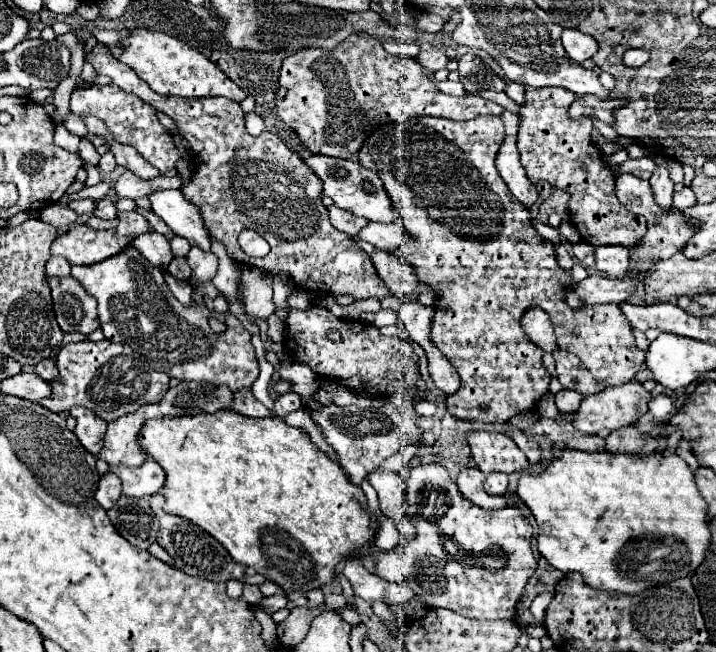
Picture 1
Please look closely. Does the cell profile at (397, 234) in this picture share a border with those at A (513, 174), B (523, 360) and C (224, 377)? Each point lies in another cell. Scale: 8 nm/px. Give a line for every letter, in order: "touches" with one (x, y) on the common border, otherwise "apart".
A: apart
B: touches (408, 234)
C: apart

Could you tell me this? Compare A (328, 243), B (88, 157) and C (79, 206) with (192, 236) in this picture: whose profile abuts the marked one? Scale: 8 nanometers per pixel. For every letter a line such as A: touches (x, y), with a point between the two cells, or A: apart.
A: touches (198, 210)
B: apart
C: apart

